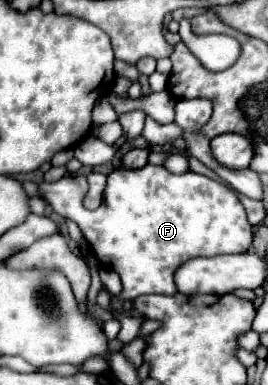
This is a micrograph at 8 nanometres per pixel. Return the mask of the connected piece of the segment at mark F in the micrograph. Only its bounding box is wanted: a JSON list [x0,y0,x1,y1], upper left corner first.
[40,164,252,300]

